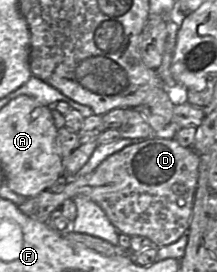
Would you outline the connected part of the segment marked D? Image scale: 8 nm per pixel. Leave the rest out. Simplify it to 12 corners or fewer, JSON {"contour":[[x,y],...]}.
{"contour":[[152,133],[18,207],[85,195],[156,247],[188,232],[200,155]]}

